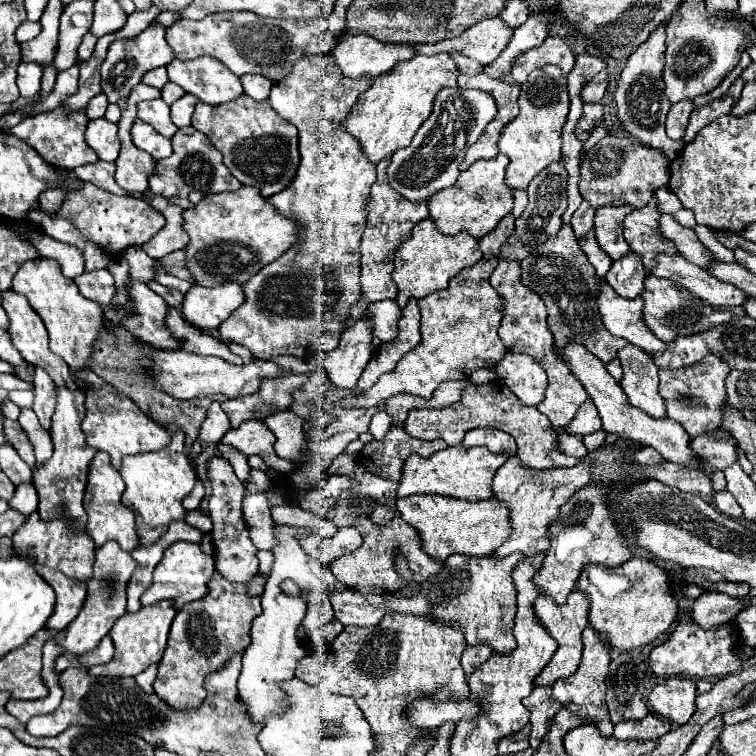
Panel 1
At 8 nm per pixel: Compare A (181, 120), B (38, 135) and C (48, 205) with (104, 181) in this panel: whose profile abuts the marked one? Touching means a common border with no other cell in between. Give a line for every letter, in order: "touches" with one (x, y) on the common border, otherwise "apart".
A: apart
B: touches (85, 164)
C: apart

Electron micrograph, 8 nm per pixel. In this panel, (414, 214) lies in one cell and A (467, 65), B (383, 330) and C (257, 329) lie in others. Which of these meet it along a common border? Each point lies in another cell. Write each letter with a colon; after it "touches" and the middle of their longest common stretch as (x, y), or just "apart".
A: apart
B: touches (378, 300)
C: touches (358, 246)

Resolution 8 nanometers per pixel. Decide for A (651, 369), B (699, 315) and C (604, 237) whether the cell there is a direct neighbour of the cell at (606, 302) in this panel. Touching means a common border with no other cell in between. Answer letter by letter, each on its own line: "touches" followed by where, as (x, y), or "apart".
A: touches (639, 347)
B: touches (647, 325)
C: apart

